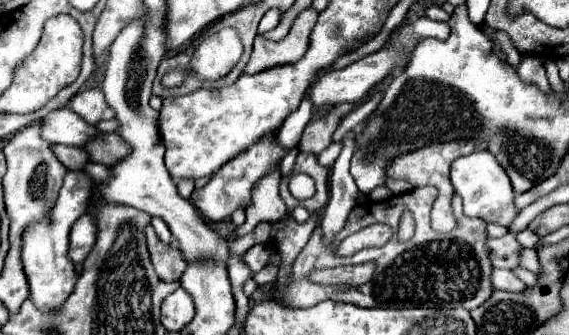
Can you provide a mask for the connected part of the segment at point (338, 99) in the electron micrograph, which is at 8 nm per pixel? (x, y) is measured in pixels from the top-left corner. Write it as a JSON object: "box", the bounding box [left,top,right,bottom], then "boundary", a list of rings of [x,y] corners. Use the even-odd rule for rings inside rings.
{"box":[310,19,451,111],"boundary":[[[418,19],[418,21],[412,21],[412,23],[404,23],[400,25],[390,41],[376,53],[370,53],[366,57],[362,57],[360,61],[354,61],[352,65],[344,67],[344,69],[338,69],[338,71],[330,71],[326,75],[322,75],[310,89],[310,97],[312,97],[312,105],[316,111],[320,111],[324,105],[330,107],[330,105],[340,105],[340,103],[358,103],[358,101],[364,101],[366,95],[378,85],[382,83],[388,75],[392,75],[396,69],[402,69],[406,67],[414,47],[418,41],[426,39],[426,37],[436,37],[436,39],[448,39],[451,29],[448,27],[448,23],[436,23],[432,19]]]}

